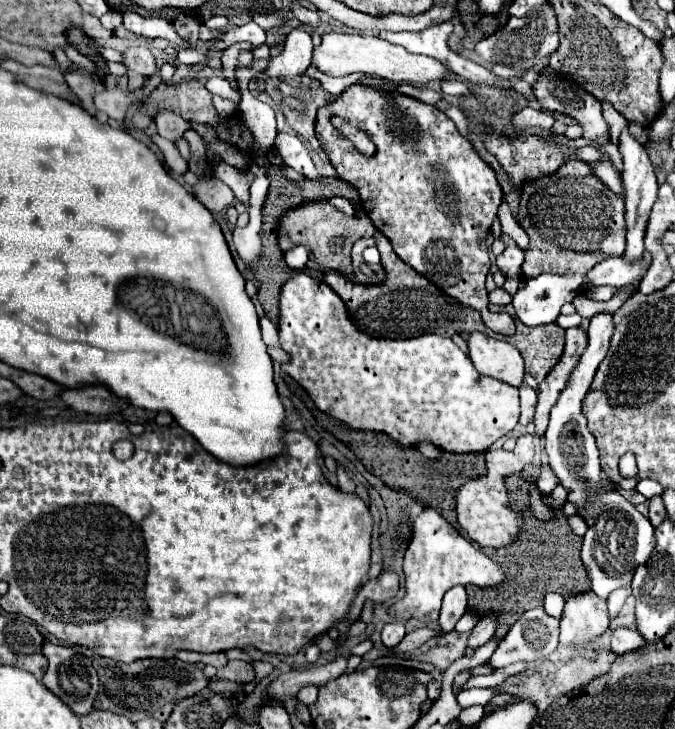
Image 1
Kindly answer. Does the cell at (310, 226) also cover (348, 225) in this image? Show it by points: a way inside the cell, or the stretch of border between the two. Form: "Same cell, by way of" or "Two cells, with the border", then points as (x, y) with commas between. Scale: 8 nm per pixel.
Same cell, by way of (329, 227)

